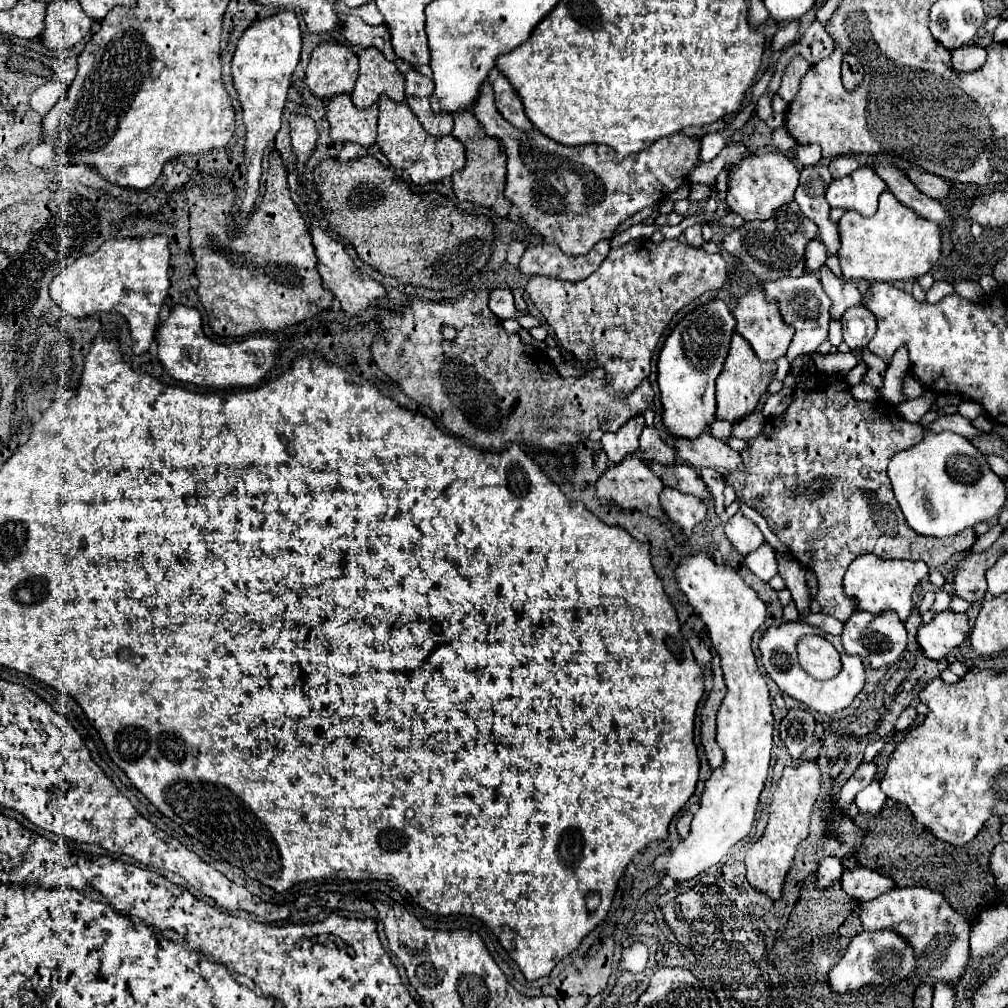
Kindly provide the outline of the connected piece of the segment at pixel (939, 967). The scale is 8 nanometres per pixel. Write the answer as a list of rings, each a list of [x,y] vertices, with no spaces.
[[[926,887],[894,888],[872,901],[862,903],[860,921],[866,931],[888,929],[898,933],[912,949],[916,957],[916,979],[934,987],[936,983],[956,985],[966,973],[970,961],[968,947],[968,921],[958,915],[938,891]]]

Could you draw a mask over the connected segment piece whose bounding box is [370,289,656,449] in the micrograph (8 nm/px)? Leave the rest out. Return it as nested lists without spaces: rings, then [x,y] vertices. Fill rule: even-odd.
[[[488,289],[468,291],[458,299],[446,301],[432,301],[414,295],[400,305],[400,311],[388,307],[378,311],[380,333],[370,347],[374,361],[404,389],[406,395],[430,407],[448,431],[466,437],[482,449],[504,449],[506,443],[514,443],[518,439],[530,441],[542,449],[556,449],[560,445],[574,445],[588,439],[594,429],[618,431],[630,417],[644,413],[646,409],[656,409],[654,389],[648,377],[630,395],[620,391],[616,393],[612,377],[606,373],[604,365],[588,367],[582,377],[562,377],[544,351],[536,351],[532,345],[524,343],[518,333],[510,333],[502,327],[500,319],[488,307],[488,297]],[[444,325],[456,329],[456,337],[452,341],[444,339]]]

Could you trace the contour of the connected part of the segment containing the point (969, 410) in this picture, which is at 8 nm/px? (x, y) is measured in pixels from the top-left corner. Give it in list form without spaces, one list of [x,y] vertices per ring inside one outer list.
[[[964,399],[958,409],[960,409],[960,413],[962,413],[966,419],[970,419],[970,421],[984,413],[984,407],[980,407],[980,403],[974,403],[974,401],[968,401],[968,399]]]

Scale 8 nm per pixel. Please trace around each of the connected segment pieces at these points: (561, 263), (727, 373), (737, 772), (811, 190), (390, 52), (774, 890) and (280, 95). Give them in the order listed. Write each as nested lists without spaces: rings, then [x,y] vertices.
[[[610,239],[600,241],[590,253],[579,256],[566,255],[558,247],[526,245],[518,269],[524,275],[546,275],[554,279],[580,281],[600,267],[608,251],[610,251]]]
[[[734,333],[724,369],[716,379],[716,403],[718,403],[716,417],[734,423],[736,419],[752,413],[762,395],[766,393],[768,383],[774,379],[774,371],[776,371],[774,361],[760,361],[752,347],[746,343],[746,339],[740,333]]]
[[[706,551],[682,557],[674,577],[678,589],[704,623],[704,631],[722,659],[724,681],[728,687],[716,719],[716,743],[724,751],[724,763],[712,771],[706,781],[700,809],[692,819],[690,835],[674,851],[664,853],[664,857],[658,855],[652,863],[654,873],[662,877],[670,875],[674,881],[682,883],[714,867],[732,845],[750,833],[758,797],[768,775],[774,719],[764,675],[760,673],[750,649],[754,631],[764,623],[766,605],[732,565],[720,563]]]
[[[814,165],[800,169],[798,189],[794,193],[794,201],[800,205],[802,213],[818,225],[820,237],[830,253],[836,255],[838,247],[838,231],[836,223],[828,219],[828,203],[824,199],[824,191],[832,181],[826,165]]]
[[[336,1],[336,11],[342,19],[342,35],[346,37],[346,41],[350,45],[360,45],[360,47],[376,47],[384,53],[384,57],[396,65],[406,65],[404,59],[400,59],[390,43],[390,31],[386,29],[386,25],[378,25],[372,27],[368,23],[364,23],[358,15],[354,15],[346,5],[342,5],[340,1]]]
[[[804,761],[798,767],[784,767],[770,803],[770,817],[764,835],[750,845],[746,853],[746,879],[758,891],[764,891],[772,899],[780,899],[784,877],[792,865],[798,843],[808,837],[810,813],[820,791],[820,769],[816,761]]]
[[[286,9],[278,15],[256,19],[242,33],[238,47],[234,51],[232,77],[234,77],[234,87],[238,91],[238,97],[244,109],[244,123],[246,123],[244,147],[246,147],[246,163],[248,163],[248,177],[246,177],[248,187],[246,187],[246,197],[240,207],[240,217],[236,217],[236,223],[240,223],[252,211],[258,199],[264,149],[280,129],[282,109],[286,103],[288,89],[292,85],[290,79],[300,59],[300,45],[302,45],[302,35],[300,35],[296,13],[292,9]]]

